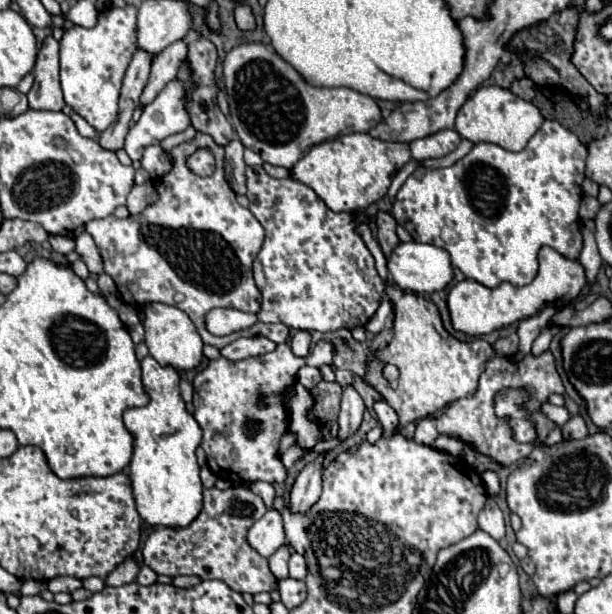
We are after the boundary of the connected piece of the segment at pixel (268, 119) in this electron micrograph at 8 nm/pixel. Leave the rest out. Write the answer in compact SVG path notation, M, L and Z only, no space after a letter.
M244 43L226 55L224 85L230 117L244 147L256 151L264 161L286 169L292 169L310 147L344 133L370 131L382 119L380 107L372 97L346 87L314 87L272 47L262 43Z

